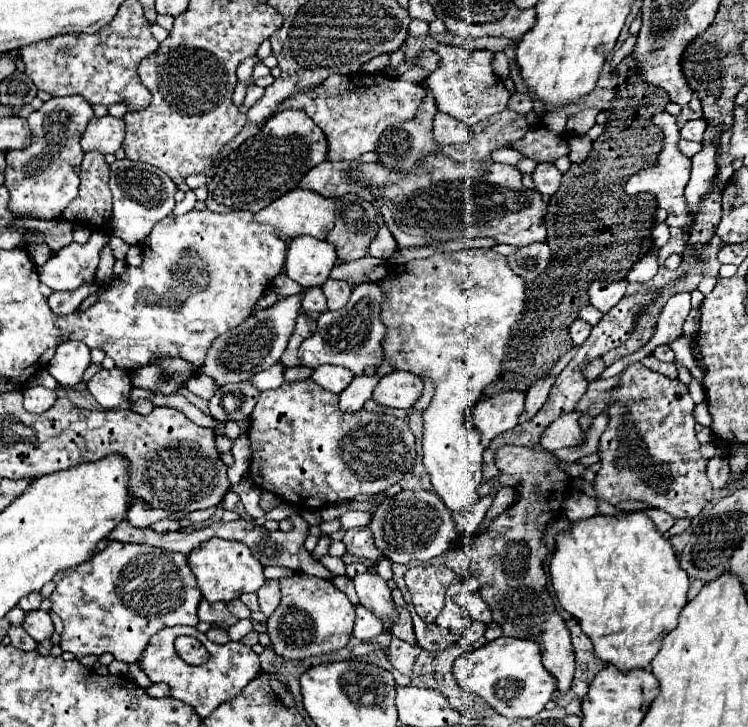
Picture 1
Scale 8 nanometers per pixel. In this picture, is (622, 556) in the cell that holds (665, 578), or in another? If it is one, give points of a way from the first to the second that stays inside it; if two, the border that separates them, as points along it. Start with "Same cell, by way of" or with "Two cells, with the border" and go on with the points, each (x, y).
Same cell, by way of (644, 563)

